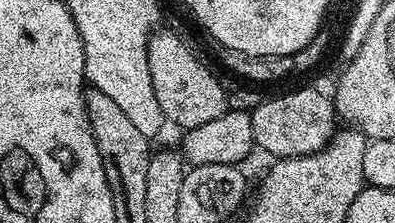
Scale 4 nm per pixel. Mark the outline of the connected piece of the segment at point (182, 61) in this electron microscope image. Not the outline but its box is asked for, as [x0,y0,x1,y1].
[148,31,230,131]

